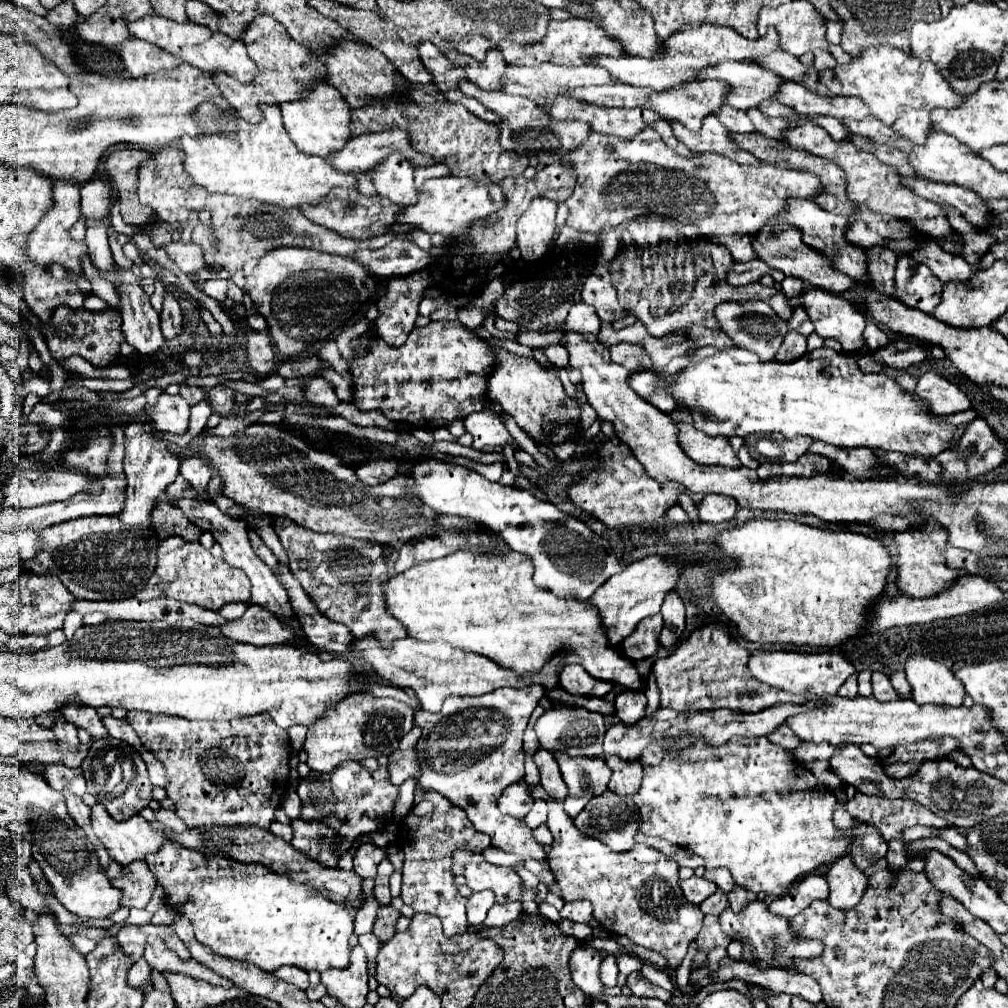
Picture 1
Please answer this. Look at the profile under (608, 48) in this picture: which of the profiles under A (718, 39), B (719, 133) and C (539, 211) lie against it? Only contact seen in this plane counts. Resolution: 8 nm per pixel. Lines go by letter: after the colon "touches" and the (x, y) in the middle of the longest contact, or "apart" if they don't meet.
A: touches (608, 56)
B: apart
C: apart

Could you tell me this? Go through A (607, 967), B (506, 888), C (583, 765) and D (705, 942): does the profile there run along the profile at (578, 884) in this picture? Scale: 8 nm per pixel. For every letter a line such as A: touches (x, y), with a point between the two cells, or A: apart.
A: apart
B: apart
C: touches (566, 812)
D: touches (701, 927)

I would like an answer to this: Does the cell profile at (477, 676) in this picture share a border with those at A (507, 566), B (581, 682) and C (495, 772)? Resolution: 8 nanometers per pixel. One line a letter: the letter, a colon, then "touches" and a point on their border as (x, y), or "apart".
A: touches (482, 654)
B: touches (558, 677)
C: touches (537, 683)

